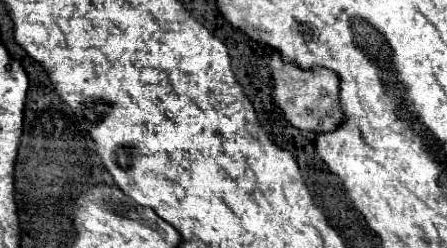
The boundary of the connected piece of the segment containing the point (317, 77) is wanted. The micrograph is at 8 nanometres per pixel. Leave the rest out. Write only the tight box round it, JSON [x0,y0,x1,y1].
[269,54,345,134]

